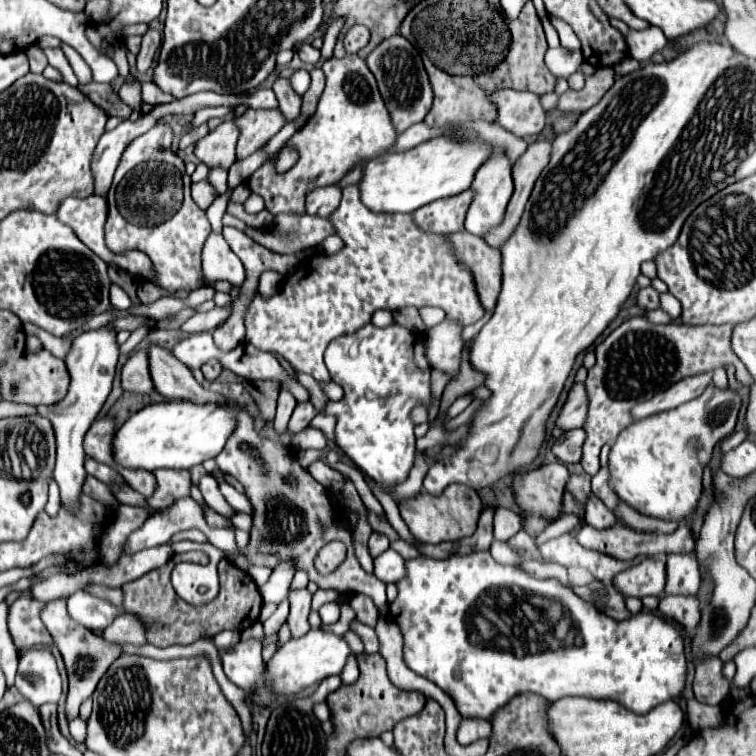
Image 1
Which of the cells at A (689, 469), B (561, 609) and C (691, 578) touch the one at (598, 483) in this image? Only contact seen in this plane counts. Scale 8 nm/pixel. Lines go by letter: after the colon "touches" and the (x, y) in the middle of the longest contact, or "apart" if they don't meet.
A: touches (611, 486)
B: apart
C: apart

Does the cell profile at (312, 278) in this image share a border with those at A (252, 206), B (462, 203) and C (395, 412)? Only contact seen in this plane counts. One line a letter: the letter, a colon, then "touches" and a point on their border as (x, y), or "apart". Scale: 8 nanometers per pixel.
A: apart
B: touches (424, 229)
C: touches (328, 345)

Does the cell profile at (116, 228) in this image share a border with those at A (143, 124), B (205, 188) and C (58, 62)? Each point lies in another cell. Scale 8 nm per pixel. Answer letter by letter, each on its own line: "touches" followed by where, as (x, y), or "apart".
A: touches (124, 151)
B: touches (194, 199)
C: apart

